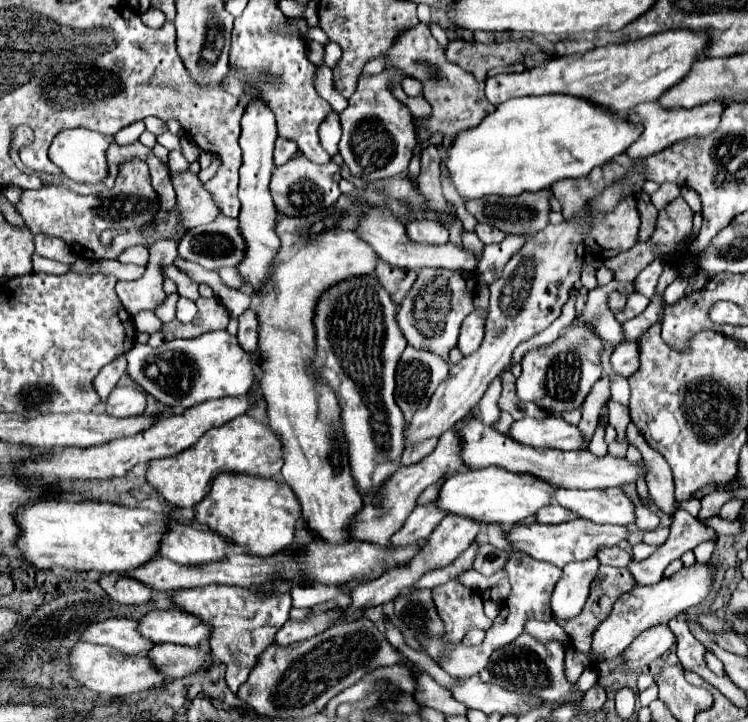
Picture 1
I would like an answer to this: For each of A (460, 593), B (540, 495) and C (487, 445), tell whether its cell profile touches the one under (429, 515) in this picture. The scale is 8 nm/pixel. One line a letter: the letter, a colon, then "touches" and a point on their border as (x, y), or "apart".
A: apart
B: touches (439, 509)
C: apart

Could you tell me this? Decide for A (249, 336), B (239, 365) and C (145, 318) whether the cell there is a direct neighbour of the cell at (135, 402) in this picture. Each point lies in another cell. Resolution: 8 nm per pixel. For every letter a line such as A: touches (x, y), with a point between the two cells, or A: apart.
A: apart
B: touches (143, 390)
C: apart

